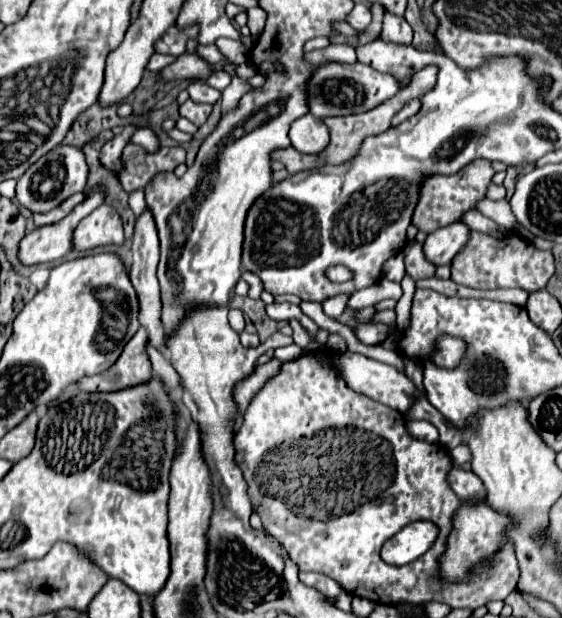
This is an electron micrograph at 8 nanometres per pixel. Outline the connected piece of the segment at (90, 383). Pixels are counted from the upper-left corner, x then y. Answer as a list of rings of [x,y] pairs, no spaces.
[[[140,328],[130,338],[130,342],[124,346],[116,364],[112,364],[108,370],[100,372],[96,376],[88,376],[88,378],[82,378],[80,382],[76,382],[78,390],[110,392],[110,390],[120,390],[120,388],[128,388],[128,386],[150,380],[152,366],[150,366],[148,354],[146,354],[146,344],[148,344],[146,336],[148,336],[148,332],[144,332]]]

